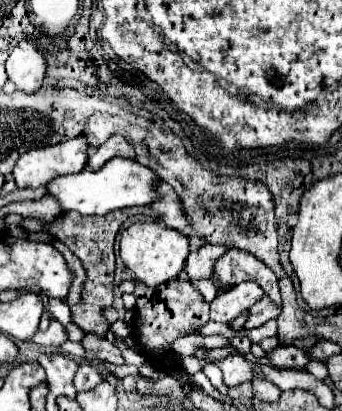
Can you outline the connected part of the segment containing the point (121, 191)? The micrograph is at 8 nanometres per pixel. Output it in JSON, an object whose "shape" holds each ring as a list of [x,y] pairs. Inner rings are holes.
{"shape":[[[114,157],[98,171],[86,169],[74,175],[62,175],[52,179],[46,187],[48,187],[48,193],[60,201],[64,211],[78,211],[82,215],[106,215],[114,209],[144,207],[158,201],[156,185],[160,181],[162,179],[154,171],[150,171],[150,167],[140,165],[138,161],[132,161],[132,159]]]}

